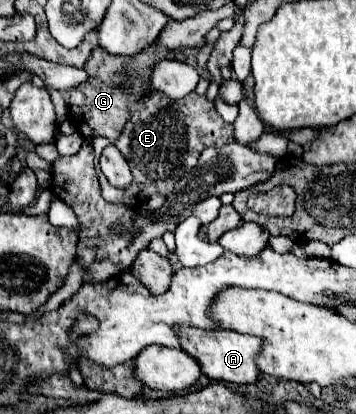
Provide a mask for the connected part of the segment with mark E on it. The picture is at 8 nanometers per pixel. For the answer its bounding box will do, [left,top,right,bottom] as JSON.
[93,92,235,206]

